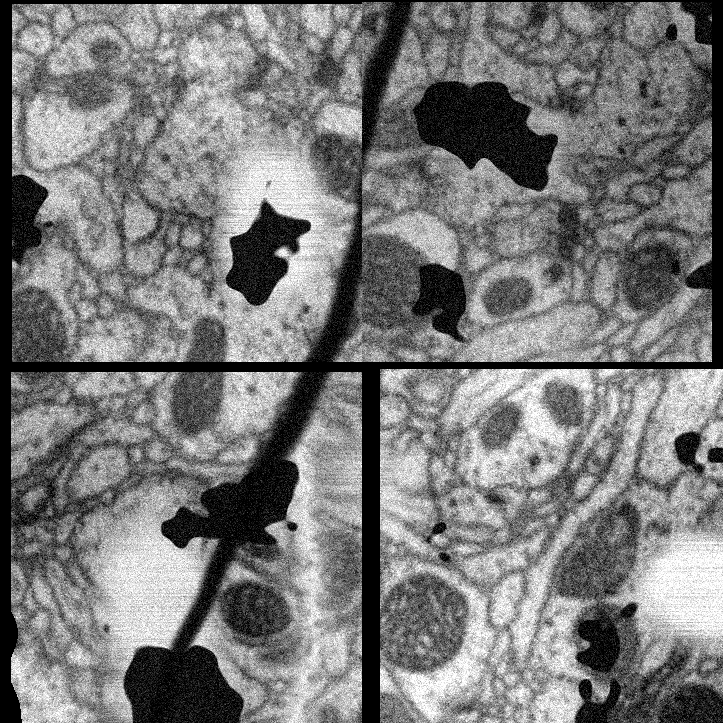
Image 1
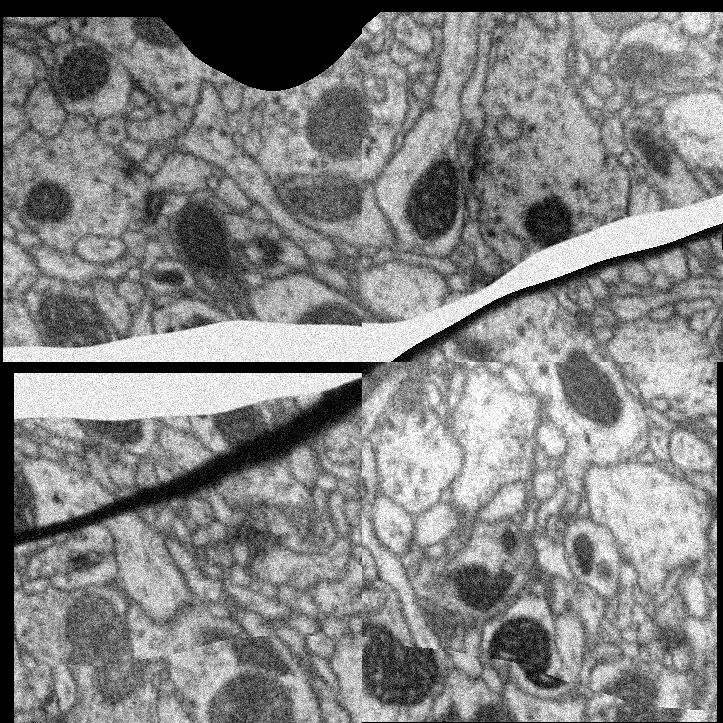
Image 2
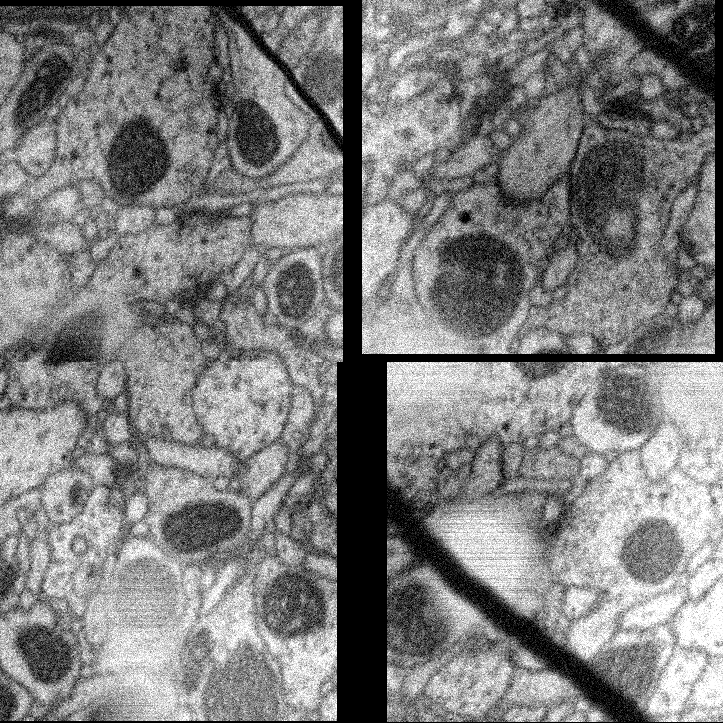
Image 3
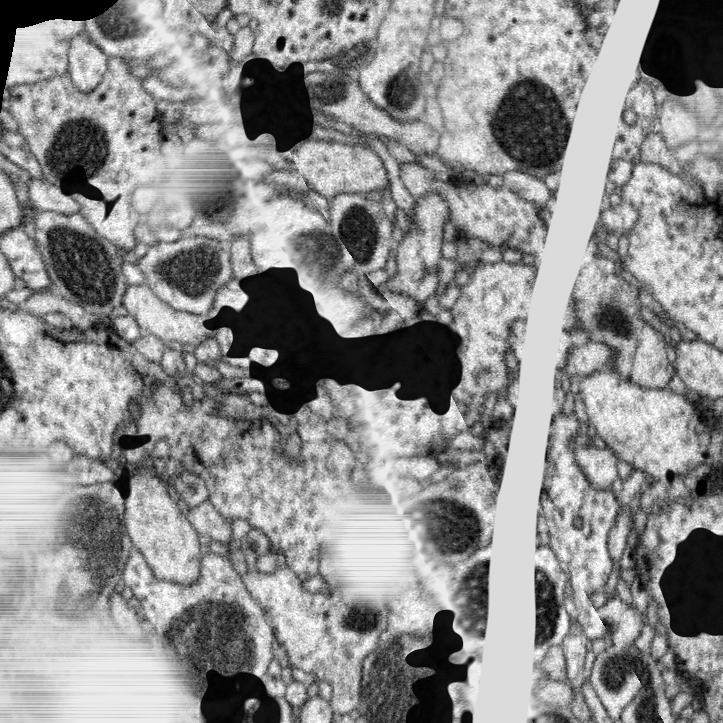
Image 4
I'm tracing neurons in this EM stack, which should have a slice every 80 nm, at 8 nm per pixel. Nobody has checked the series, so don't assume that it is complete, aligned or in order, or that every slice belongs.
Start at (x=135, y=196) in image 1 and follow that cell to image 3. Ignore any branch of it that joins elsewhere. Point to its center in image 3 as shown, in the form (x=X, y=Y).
(x=36, y=149)

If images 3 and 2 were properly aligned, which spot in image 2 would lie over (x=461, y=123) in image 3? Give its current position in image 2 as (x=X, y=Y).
(x=239, y=562)

